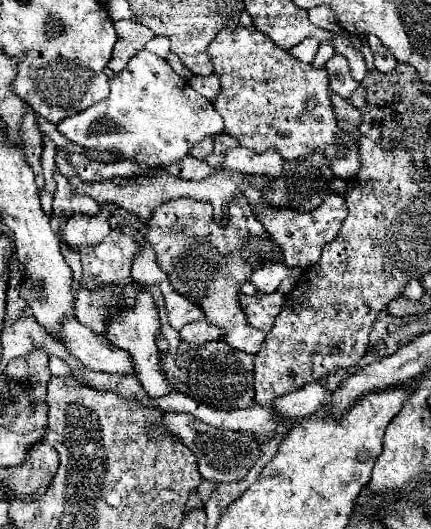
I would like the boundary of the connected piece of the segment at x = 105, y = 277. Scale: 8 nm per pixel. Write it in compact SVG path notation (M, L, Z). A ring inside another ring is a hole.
M109 232L105 240L95 248L81 248L83 280L87 288L97 288L99 284L127 284L131 278L131 264L139 252L135 240L123 232Z

